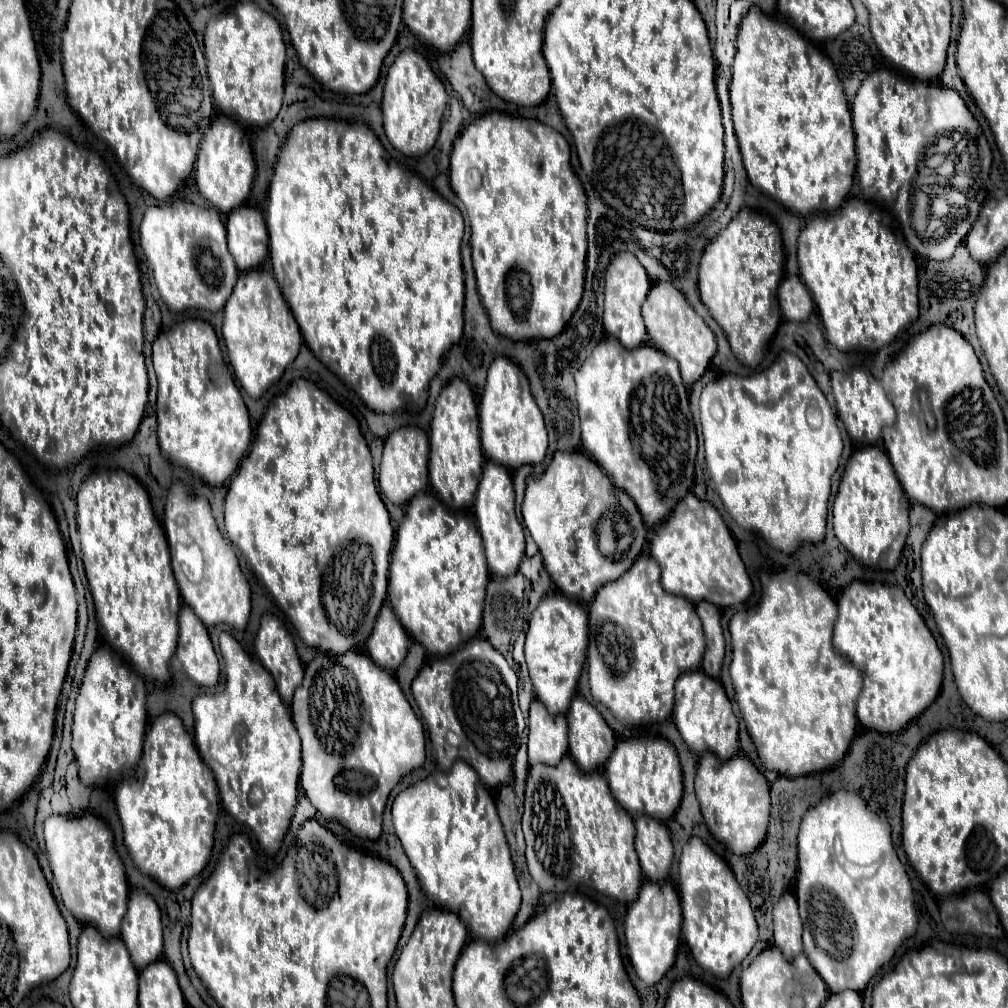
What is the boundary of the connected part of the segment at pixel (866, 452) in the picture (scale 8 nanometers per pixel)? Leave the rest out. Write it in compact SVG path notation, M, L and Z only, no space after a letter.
M861 446L851 454L833 502L833 526L837 540L863 566L883 570L893 570L897 566L909 532L909 498L883 448Z

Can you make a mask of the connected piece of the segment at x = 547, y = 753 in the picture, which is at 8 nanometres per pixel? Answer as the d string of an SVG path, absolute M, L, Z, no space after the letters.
M533 700L529 708L529 764L557 764L567 754L565 716L551 716L547 708Z

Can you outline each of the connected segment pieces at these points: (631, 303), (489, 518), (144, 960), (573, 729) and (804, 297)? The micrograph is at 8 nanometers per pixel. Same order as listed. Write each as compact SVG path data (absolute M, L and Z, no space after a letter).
M615 254L607 266L605 274L605 314L603 314L603 326L607 334L617 336L625 348L637 348L645 342L647 330L641 318L641 304L645 296L649 294L651 280L641 266L641 262L633 254Z
M487 460L483 466L483 478L475 498L475 520L483 538L491 574L511 576L521 564L525 552L525 534L523 534L523 526L515 516L515 490L513 490L511 474L505 466L493 460Z
M131 890L129 910L121 924L121 940L125 942L137 970L161 958L161 912L149 894Z
M577 694L567 712L569 722L569 754L585 772L605 766L611 750L617 744L615 732L607 726L605 718Z
M787 276L779 286L779 306L785 320L805 322L813 312L813 298L799 276Z

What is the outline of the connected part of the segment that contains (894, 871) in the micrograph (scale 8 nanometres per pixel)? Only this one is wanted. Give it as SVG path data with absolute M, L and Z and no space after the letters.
M837 790L835 794L821 798L817 806L805 812L799 826L797 850L799 866L795 896L805 926L803 950L831 992L859 992L877 974L877 970L893 958L903 940L911 938L917 930L913 886L905 866L893 850L891 826L873 810L869 810L859 792Z

